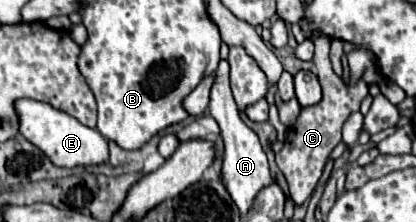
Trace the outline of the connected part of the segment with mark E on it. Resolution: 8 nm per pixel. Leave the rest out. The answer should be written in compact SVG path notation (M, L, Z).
M20 100L16 108L20 114L20 134L26 140L30 140L36 148L40 148L54 166L74 168L74 166L98 166L108 162L108 142L96 128L88 128L74 116L38 100Z

